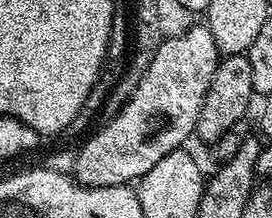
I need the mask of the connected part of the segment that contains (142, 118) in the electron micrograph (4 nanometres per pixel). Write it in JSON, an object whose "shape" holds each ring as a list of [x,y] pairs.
{"shape":[[[208,25],[193,26],[182,34],[170,33],[159,44],[150,66],[139,74],[137,87],[134,90],[132,88],[121,110],[105,122],[106,126],[98,134],[93,134],[80,143],[79,149],[87,150],[87,158],[95,156],[95,160],[103,168],[103,176],[93,170],[91,178],[101,180],[101,186],[127,186],[151,172],[151,168],[155,168],[155,164],[159,164],[163,156],[182,149],[187,138],[195,134],[203,100],[207,96],[207,88],[211,86],[211,76],[215,76],[218,61],[219,51],[215,36],[209,31]]]}

